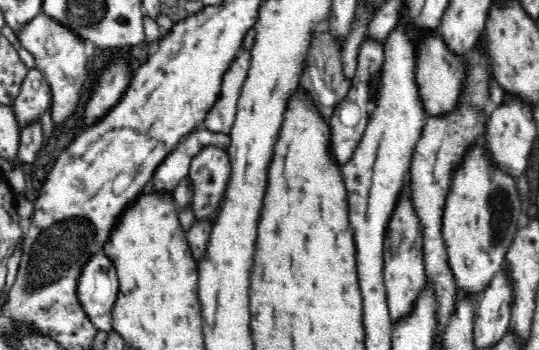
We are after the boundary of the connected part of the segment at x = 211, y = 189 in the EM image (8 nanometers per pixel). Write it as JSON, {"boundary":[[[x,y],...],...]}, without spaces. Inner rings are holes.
{"boundary":[[[206,146],[194,156],[189,169],[189,178],[193,183],[194,218],[211,217],[227,190],[231,175],[231,165],[226,149]]]}

